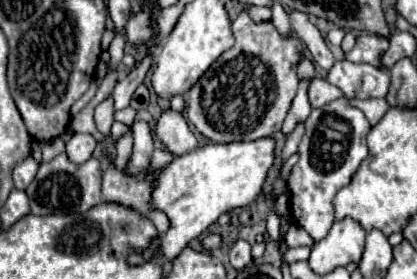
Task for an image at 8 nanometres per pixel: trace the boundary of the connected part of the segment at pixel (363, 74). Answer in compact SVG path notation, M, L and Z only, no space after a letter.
M346 59L334 63L326 79L336 85L348 99L386 97L390 89L388 71L376 69L366 63L350 63Z

